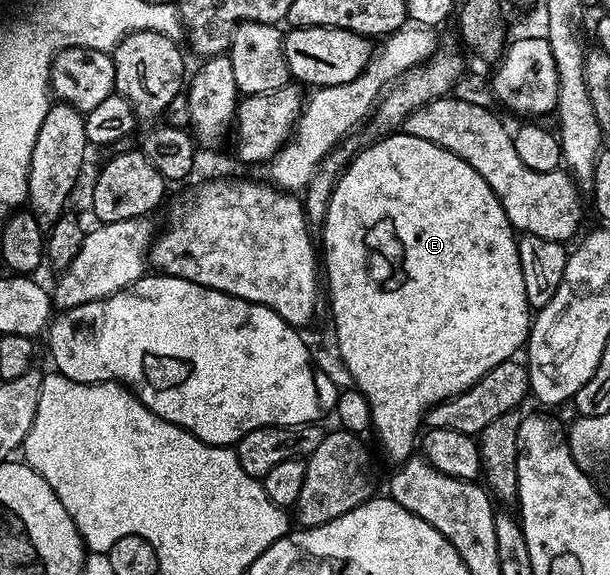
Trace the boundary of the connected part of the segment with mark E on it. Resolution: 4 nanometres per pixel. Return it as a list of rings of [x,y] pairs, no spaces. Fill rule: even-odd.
[[[405,133],[383,134],[375,143],[368,144],[363,151],[361,148],[355,154],[345,171],[339,175],[338,184],[330,194],[328,213],[320,225],[320,231],[324,283],[330,286],[330,315],[334,318],[334,339],[338,342],[338,355],[354,382],[351,384],[357,391],[364,393],[372,409],[372,431],[378,434],[378,443],[383,453],[394,465],[401,465],[415,454],[416,440],[423,430],[425,417],[435,405],[464,393],[476,385],[480,377],[496,369],[496,365],[515,358],[525,348],[526,338],[530,336],[532,308],[528,293],[524,291],[524,273],[520,269],[519,236],[508,221],[496,193],[492,193],[488,181],[484,181],[484,177],[480,177],[480,173],[476,173],[468,161],[456,157],[456,153],[440,145],[432,145],[432,141],[420,141],[420,137]]]

